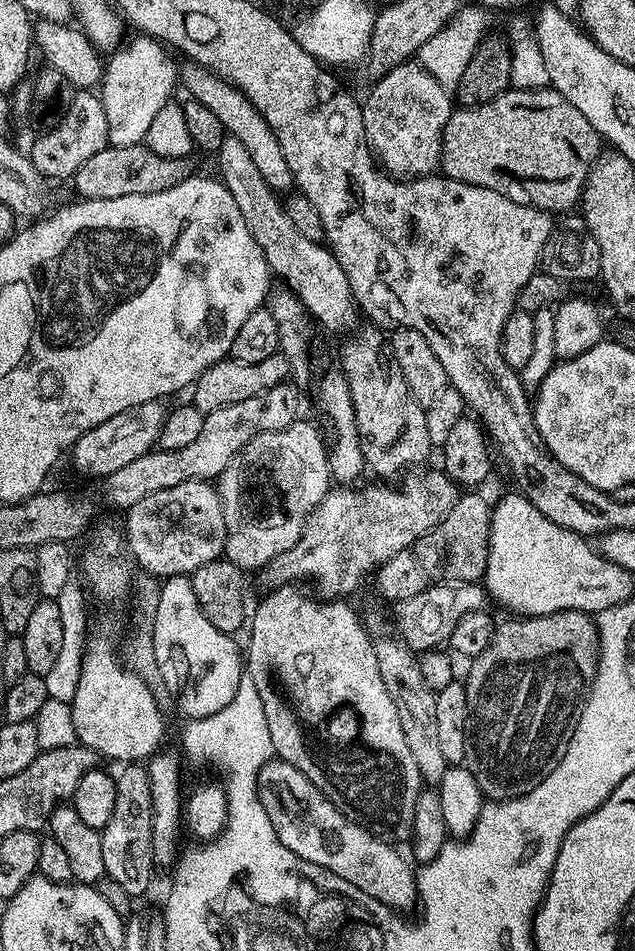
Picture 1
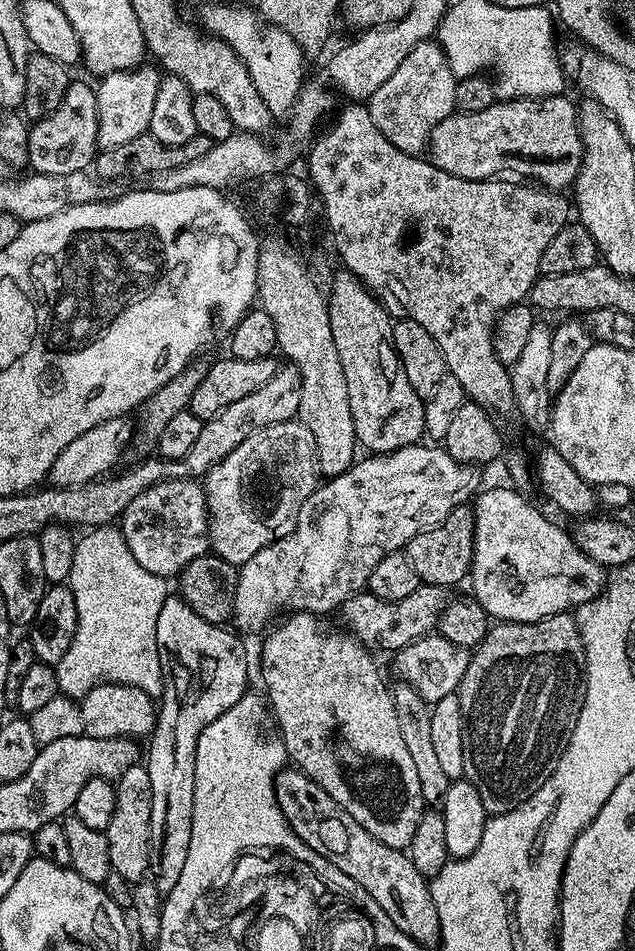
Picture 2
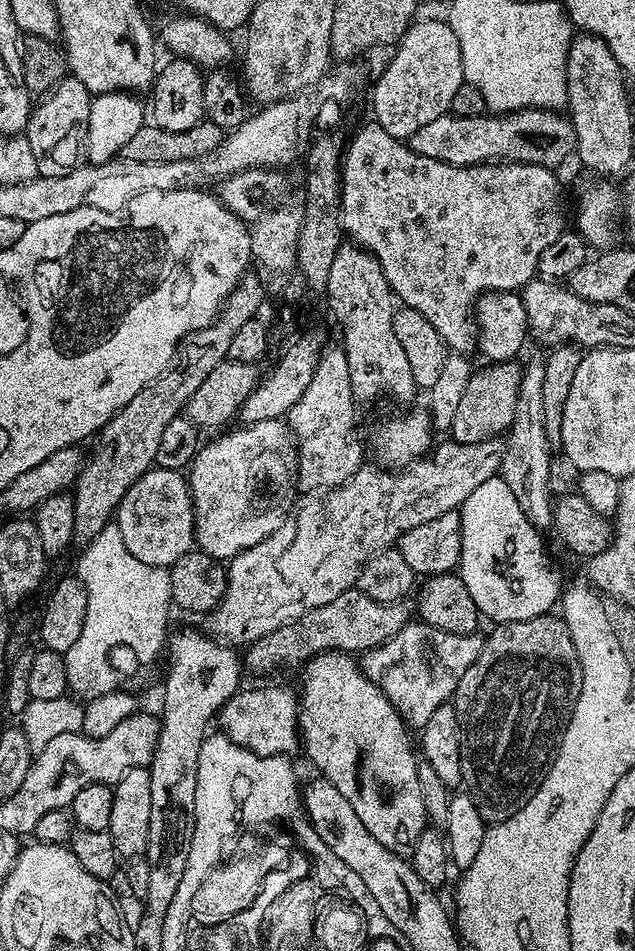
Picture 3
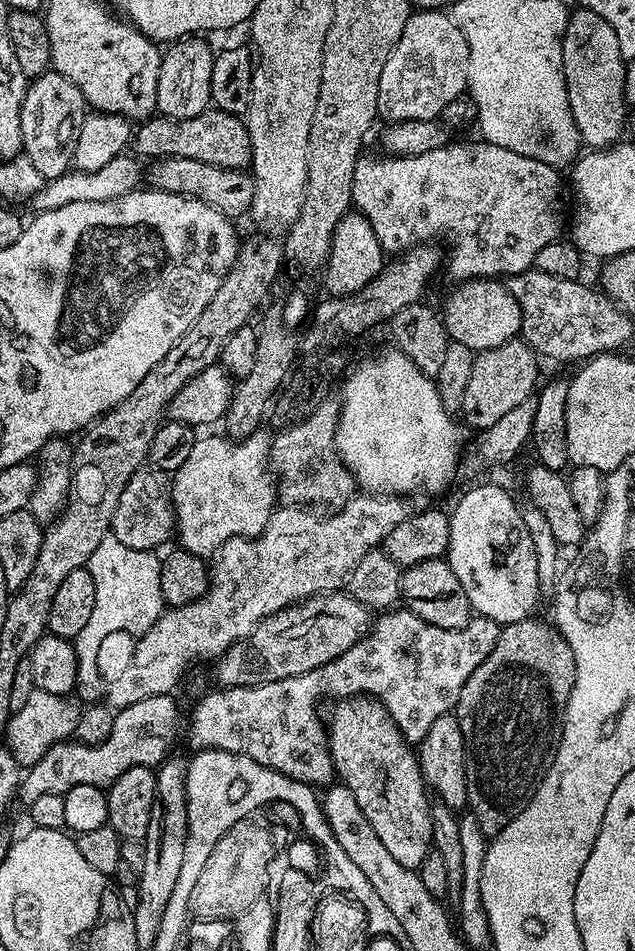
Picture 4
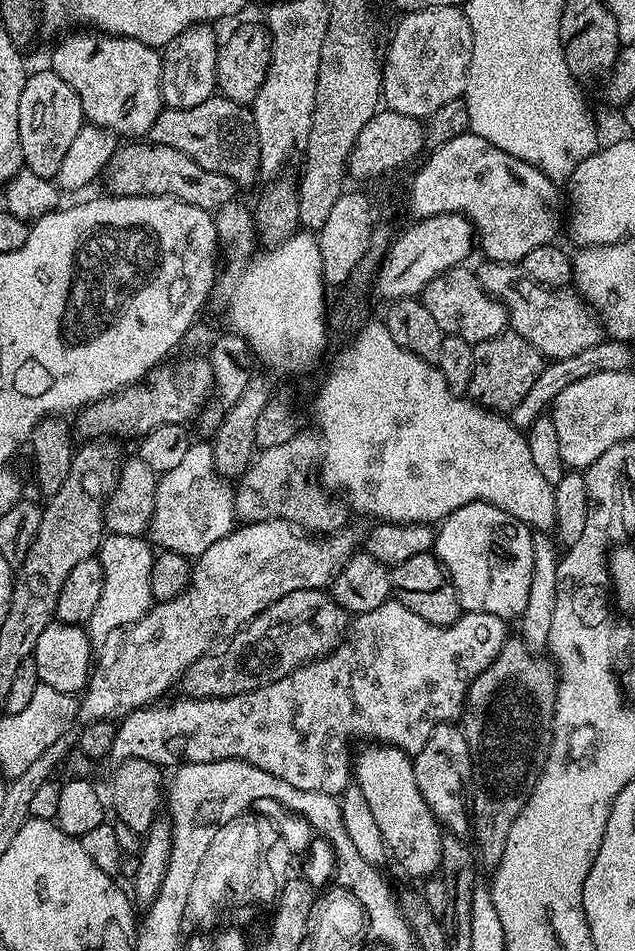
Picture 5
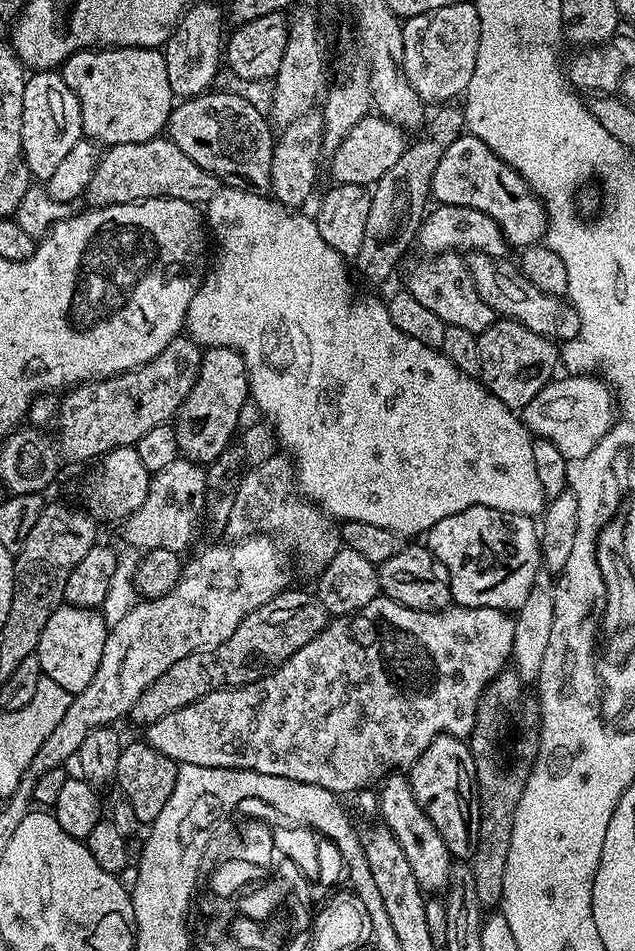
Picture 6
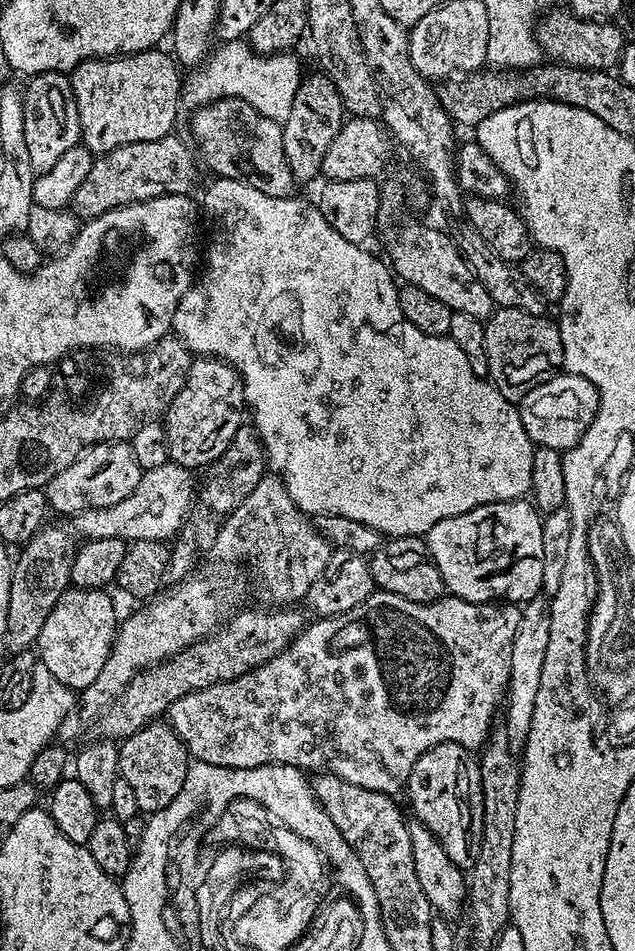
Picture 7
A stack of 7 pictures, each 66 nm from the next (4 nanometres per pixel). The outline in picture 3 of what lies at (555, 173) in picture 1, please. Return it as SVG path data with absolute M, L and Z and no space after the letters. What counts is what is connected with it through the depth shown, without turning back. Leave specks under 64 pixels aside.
M524 108L507 114L455 116L445 114L422 126L410 137L410 147L426 158L441 160L454 166L515 162L540 164L544 168L559 169L559 164L576 150L576 135L567 115L546 108Z

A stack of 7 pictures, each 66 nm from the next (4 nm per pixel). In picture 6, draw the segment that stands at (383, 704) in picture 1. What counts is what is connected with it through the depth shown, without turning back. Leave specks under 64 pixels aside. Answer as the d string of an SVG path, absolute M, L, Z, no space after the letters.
M389 774L383 777L378 788L379 808L381 816L379 819L385 828L391 830L394 838L398 838L406 859L410 862L410 870L414 870L414 878L418 878L418 886L425 890L447 889L451 881L454 857L450 854L442 834L438 834L438 826L434 826L434 822L430 822L430 818L426 818L426 810L422 810L422 806L418 806L412 793L411 779L407 775Z

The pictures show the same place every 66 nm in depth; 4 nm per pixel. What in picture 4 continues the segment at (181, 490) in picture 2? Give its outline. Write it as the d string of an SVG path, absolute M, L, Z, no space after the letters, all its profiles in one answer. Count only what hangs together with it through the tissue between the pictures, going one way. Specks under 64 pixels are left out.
M151 466L139 468L134 478L126 482L122 498L118 498L118 506L114 506L110 533L133 550L150 552L160 550L168 539L171 541L175 527L176 515L172 509L172 485L169 473Z

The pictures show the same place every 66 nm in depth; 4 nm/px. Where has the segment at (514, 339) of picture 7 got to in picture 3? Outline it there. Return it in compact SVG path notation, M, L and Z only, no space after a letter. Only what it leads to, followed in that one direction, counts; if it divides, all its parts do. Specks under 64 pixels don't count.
M501 360L483 366L485 368L477 367L470 382L466 382L466 391L454 414L450 436L455 443L473 444L491 440L511 429L514 410L518 406L518 386L522 382L521 365L516 360Z

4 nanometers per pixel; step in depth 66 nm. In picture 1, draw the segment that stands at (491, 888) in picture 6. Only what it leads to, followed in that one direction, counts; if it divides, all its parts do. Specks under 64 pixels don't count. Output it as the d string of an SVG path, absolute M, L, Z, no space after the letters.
M562 610L545 616L508 619L512 620L506 621L505 624L501 623L492 636L492 640L486 646L486 650L482 650L482 654L475 656L469 663L472 665L468 668L468 680L463 681L466 690L466 702L468 703L468 745L464 751L464 759L470 774L474 776L481 788L482 796L492 802L513 800L519 796L524 796L530 790L534 790L534 786L538 786L538 782L542 782L542 778L546 778L546 774L550 774L554 770L554 766L558 766L558 762L570 742L572 731L576 729L582 698L588 694L588 689L592 687L592 680L596 677L596 661L600 647L600 635L596 633L596 621L586 612Z

